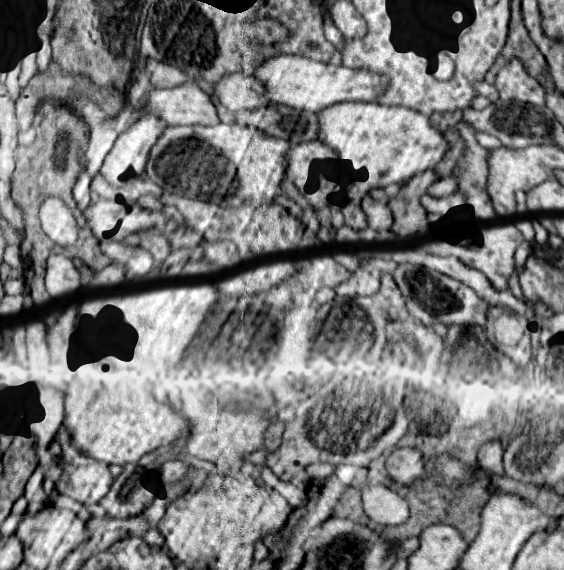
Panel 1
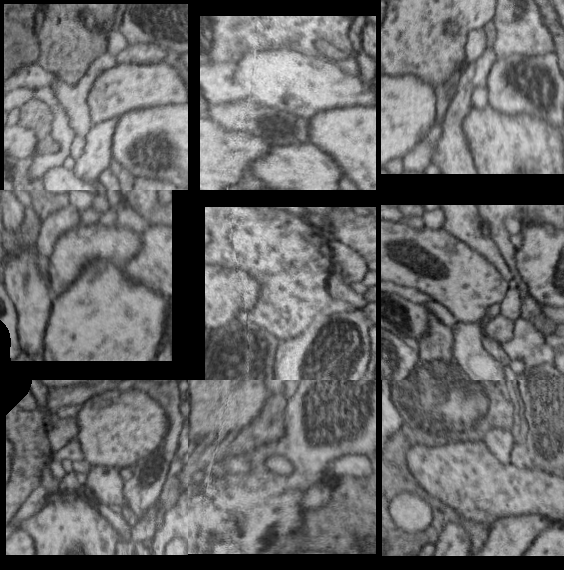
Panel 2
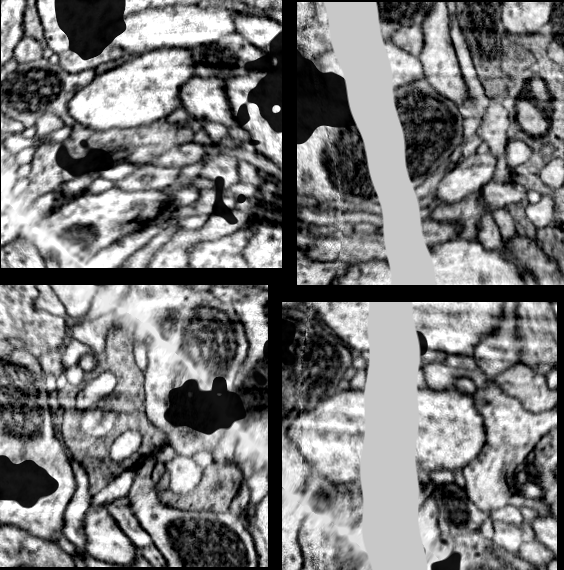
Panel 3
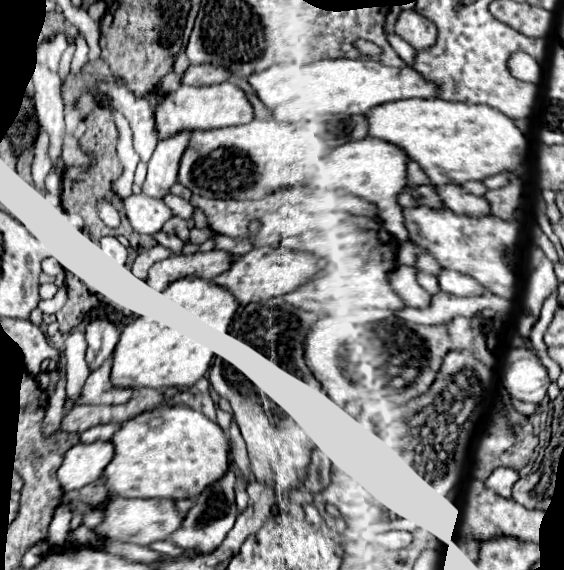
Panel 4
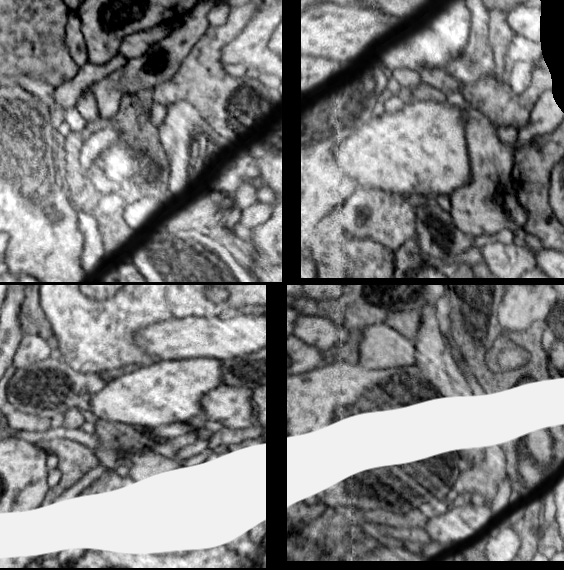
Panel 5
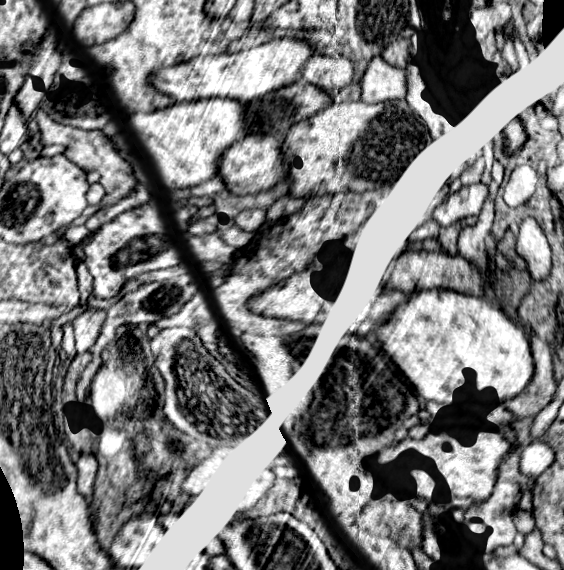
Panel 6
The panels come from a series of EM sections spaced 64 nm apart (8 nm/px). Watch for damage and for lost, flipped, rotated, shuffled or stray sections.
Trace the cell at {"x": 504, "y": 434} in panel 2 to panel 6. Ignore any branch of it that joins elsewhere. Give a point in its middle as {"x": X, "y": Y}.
{"x": 88, "y": 467}

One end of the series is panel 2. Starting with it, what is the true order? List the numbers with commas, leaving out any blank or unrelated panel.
2, 4, 1, 6, 5, 3

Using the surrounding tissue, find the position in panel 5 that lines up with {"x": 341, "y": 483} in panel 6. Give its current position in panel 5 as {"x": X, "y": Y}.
{"x": 320, "y": 174}

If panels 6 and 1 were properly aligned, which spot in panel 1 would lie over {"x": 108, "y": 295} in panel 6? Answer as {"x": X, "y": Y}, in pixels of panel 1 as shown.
{"x": 493, "y": 295}

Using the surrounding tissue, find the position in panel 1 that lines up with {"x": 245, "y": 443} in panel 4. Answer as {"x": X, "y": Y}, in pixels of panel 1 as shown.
{"x": 184, "y": 418}

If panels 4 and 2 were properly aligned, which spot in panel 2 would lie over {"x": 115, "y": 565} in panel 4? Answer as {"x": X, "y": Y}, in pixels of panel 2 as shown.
{"x": 89, "y": 518}

